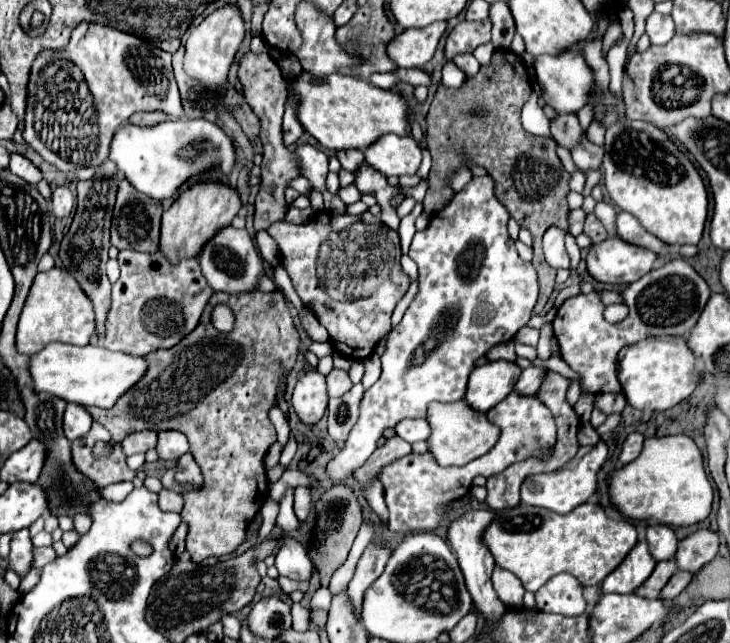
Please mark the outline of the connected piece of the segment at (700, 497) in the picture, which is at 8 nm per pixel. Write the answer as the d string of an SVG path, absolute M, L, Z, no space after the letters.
M687 435L651 437L643 453L609 477L609 495L617 509L631 519L653 519L669 527L689 527L701 523L711 513L713 487L705 473L699 447Z

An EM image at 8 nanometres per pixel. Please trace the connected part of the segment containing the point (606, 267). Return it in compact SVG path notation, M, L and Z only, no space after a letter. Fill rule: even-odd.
M609 237L599 245L591 245L587 255L589 273L607 285L629 285L653 269L657 253L645 247Z

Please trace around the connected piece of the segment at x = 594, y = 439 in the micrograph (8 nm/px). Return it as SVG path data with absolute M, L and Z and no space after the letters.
M589 422L586 423L585 426L580 427L579 430L582 430L582 433L578 433L578 442L582 444L582 446L593 446L601 440L600 435Z

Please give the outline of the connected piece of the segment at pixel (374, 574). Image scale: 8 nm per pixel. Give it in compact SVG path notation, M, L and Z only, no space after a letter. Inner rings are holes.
M367 545L365 553L361 555L359 563L357 563L357 571L347 587L347 597L355 609L357 619L361 619L361 605L363 605L363 595L365 591L371 587L371 583L375 579L379 579L379 575L385 569L385 563L389 559L391 551L385 545Z

